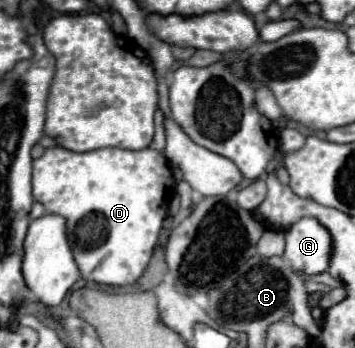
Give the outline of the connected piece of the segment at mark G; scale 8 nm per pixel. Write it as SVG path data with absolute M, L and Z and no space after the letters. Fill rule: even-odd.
M300 218L286 232L284 258L294 270L304 274L320 274L328 270L332 240L328 230L316 218Z

